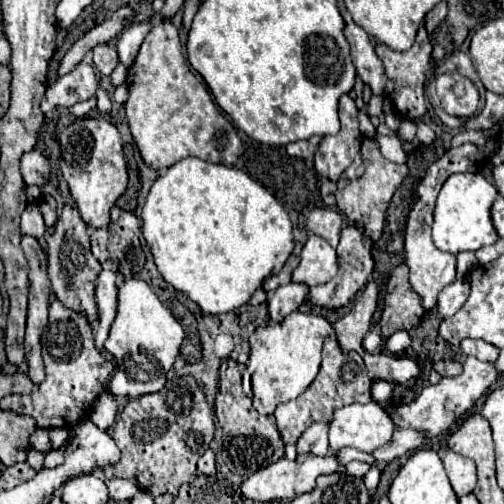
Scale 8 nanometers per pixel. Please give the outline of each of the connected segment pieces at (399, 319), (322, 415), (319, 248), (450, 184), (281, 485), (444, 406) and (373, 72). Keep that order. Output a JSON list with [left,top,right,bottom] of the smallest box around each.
[[379,264,422,338],[274,336,372,444],[292,234,338,288],[432,172,498,252],[242,454,338,502],[390,356,498,436],[344,20,388,96]]

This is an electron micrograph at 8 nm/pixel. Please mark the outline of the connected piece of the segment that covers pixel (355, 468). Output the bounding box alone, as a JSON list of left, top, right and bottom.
[345,460,371,477]

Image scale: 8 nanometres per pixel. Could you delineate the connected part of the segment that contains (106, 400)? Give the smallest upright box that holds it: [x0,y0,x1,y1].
[90,384,118,430]

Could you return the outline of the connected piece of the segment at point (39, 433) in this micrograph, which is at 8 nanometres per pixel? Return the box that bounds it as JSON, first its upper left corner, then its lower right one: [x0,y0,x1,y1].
[30,428,52,454]

